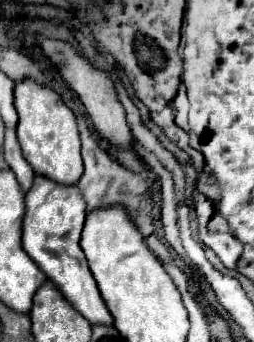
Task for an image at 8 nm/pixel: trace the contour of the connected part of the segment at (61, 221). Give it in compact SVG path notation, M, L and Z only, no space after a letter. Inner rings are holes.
M40 175L34 177L30 193L26 193L26 215L24 215L24 237L22 245L38 269L52 281L62 297L90 323L90 325L112 325L112 315L106 309L96 281L88 269L86 257L80 247L82 229L86 223L86 203L76 187L52 185L50 179Z

